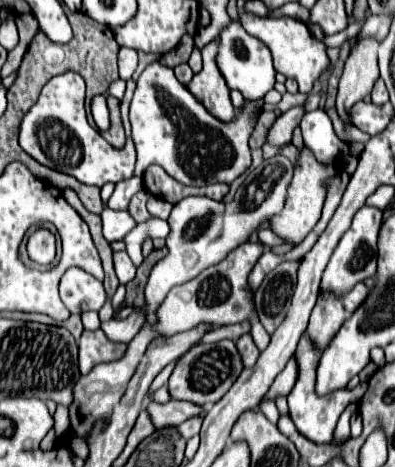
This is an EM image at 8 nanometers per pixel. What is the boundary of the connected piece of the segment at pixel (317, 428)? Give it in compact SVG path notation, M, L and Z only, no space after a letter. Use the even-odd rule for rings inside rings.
M303 335L303 341L299 343L295 357L299 359L299 379L297 379L291 395L287 397L287 401L289 401L289 417L293 419L297 431L301 435L305 435L309 441L313 441L313 443L331 443L333 441L333 429L337 425L339 415L343 413L343 409L349 403L361 400L367 391L368 384L367 382L361 382L353 391L339 389L339 391L333 391L333 395L319 397L319 395L315 395L313 385L315 385L315 369L317 369L317 363L319 363L321 355L317 355L317 351L307 343L307 335Z

